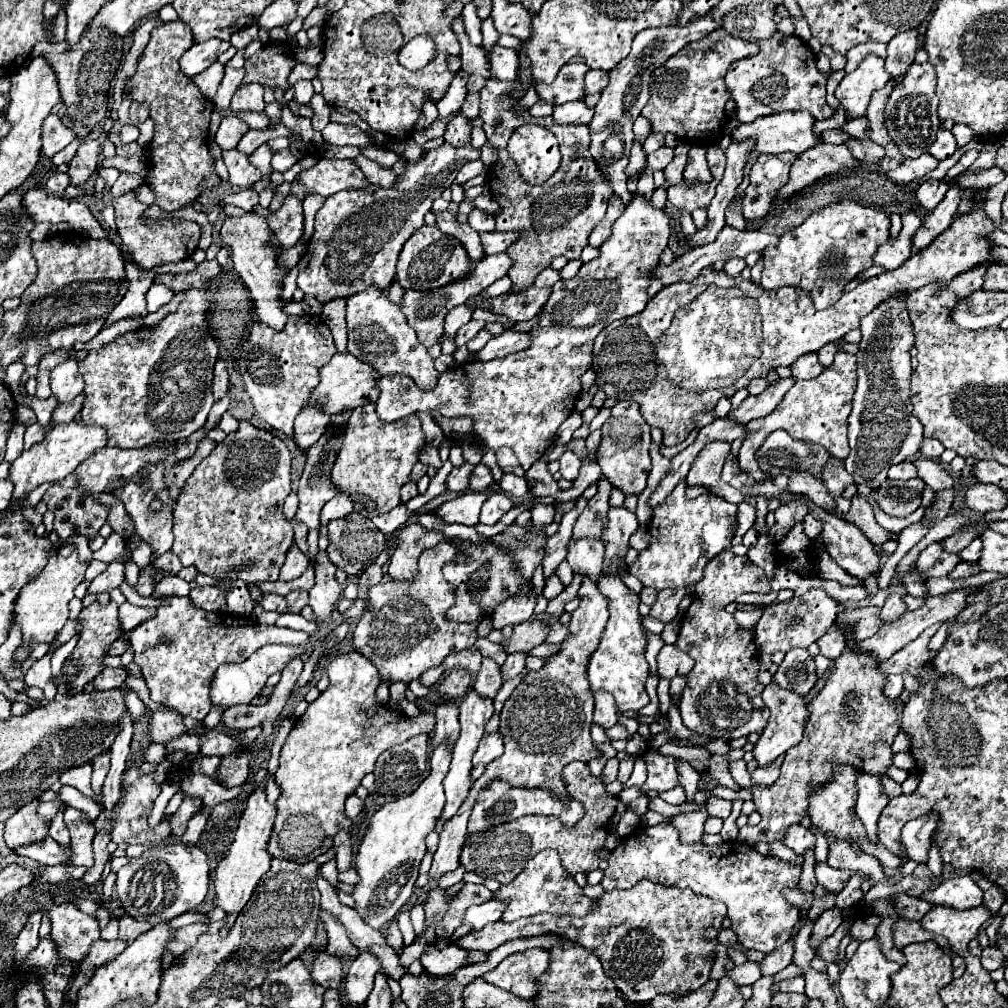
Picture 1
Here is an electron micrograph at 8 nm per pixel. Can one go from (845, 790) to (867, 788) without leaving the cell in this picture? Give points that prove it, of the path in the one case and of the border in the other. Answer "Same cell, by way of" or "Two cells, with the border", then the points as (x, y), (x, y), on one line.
Two cells, with the border (857, 771), (855, 781), (857, 790), (855, 813), (865, 828), (868, 842), (872, 844), (879, 843)

